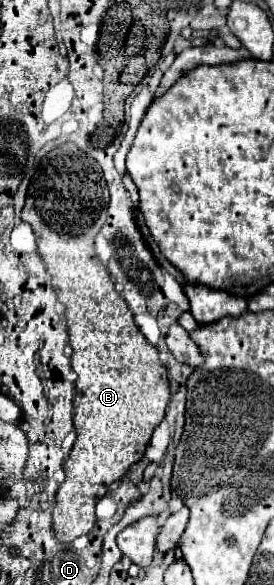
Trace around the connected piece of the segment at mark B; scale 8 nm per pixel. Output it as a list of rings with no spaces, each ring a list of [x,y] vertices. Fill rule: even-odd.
[[[62,144],[62,170],[52,170],[52,172],[44,172],[44,174],[38,174],[38,178],[32,178],[30,180],[30,186],[28,186],[28,196],[26,196],[26,208],[22,210],[22,220],[28,222],[34,230],[34,236],[36,236],[36,244],[38,244],[38,252],[42,254],[44,258],[44,264],[48,266],[48,272],[52,276],[52,288],[56,290],[58,294],[58,300],[64,304],[64,314],[68,318],[68,336],[70,336],[70,346],[72,346],[72,370],[76,372],[76,396],[74,396],[74,430],[76,430],[76,442],[74,442],[74,448],[70,452],[70,456],[66,458],[64,462],[64,482],[58,486],[58,494],[56,494],[56,504],[54,504],[54,512],[52,512],[52,518],[54,518],[54,532],[56,532],[56,538],[64,544],[70,544],[72,540],[76,540],[78,536],[84,536],[88,534],[92,528],[94,528],[94,522],[96,522],[96,514],[94,514],[94,506],[96,502],[108,492],[108,486],[116,480],[120,480],[128,468],[138,462],[142,456],[144,456],[144,450],[150,442],[150,436],[152,432],[156,430],[156,426],[164,420],[164,410],[168,406],[168,400],[170,400],[170,388],[168,388],[168,372],[166,372],[166,366],[162,364],[162,360],[158,358],[158,350],[144,338],[144,334],[140,332],[140,328],[136,326],[128,306],[126,306],[126,300],[120,296],[120,292],[116,292],[114,288],[114,282],[110,280],[110,274],[106,270],[106,266],[98,260],[96,256],[96,250],[94,250],[94,238],[98,234],[98,230],[102,228],[104,220],[106,220],[106,208],[108,208],[108,188],[106,188],[106,180],[102,178],[102,170],[80,170],[80,150],[82,154],[90,156],[94,160],[94,156],[90,152],[86,152],[84,148],[78,148],[76,144]]]

